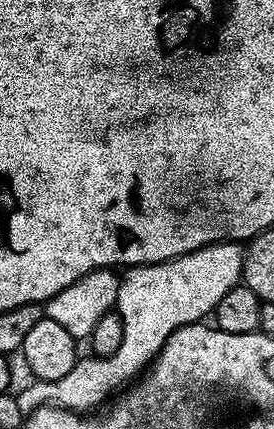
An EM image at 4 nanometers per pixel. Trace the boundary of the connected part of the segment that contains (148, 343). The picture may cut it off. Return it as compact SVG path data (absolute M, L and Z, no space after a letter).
M237 241L211 243L178 259L128 268L121 275L117 298L117 307L123 319L123 341L119 349L101 358L78 358L75 369L71 369L67 377L59 377L59 381L29 381L21 392L16 392L19 408L24 413L38 411L40 407L62 407L64 411L78 413L89 413L100 408L97 406L112 391L120 392L152 364L175 329L200 323L212 316L219 301L223 301L223 297L242 282L245 252L246 248Z

